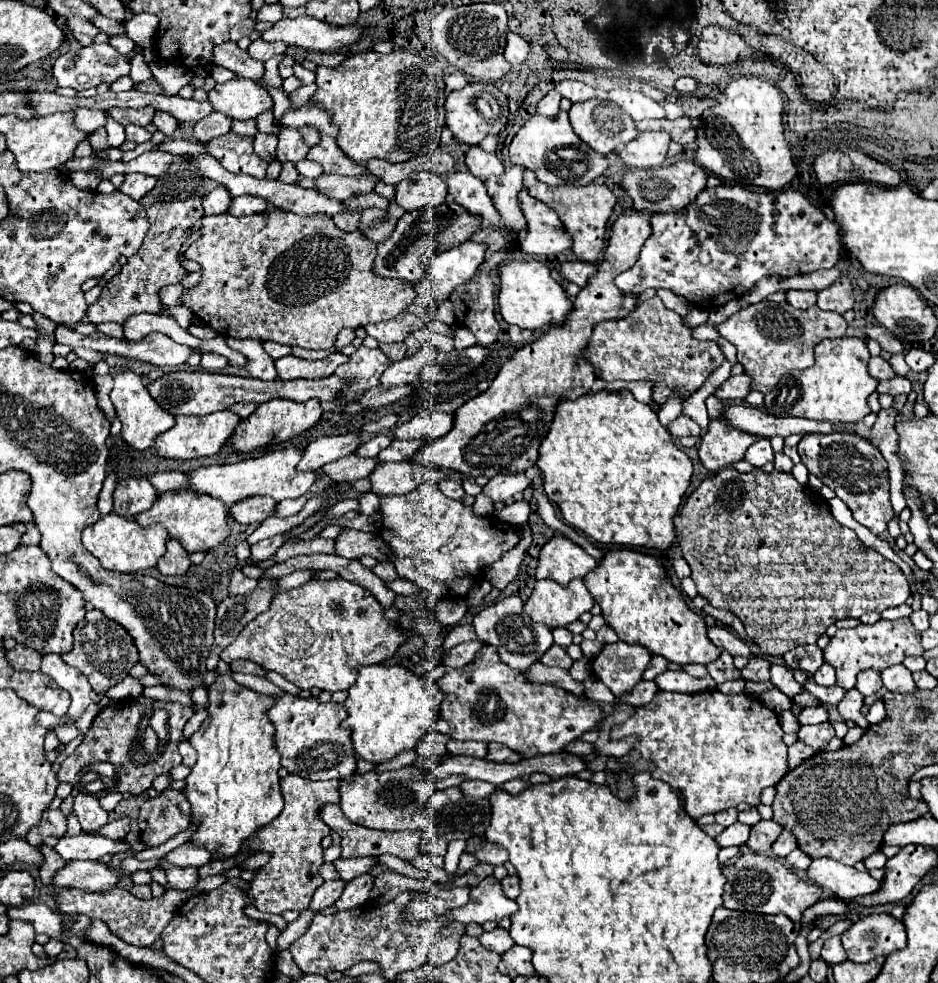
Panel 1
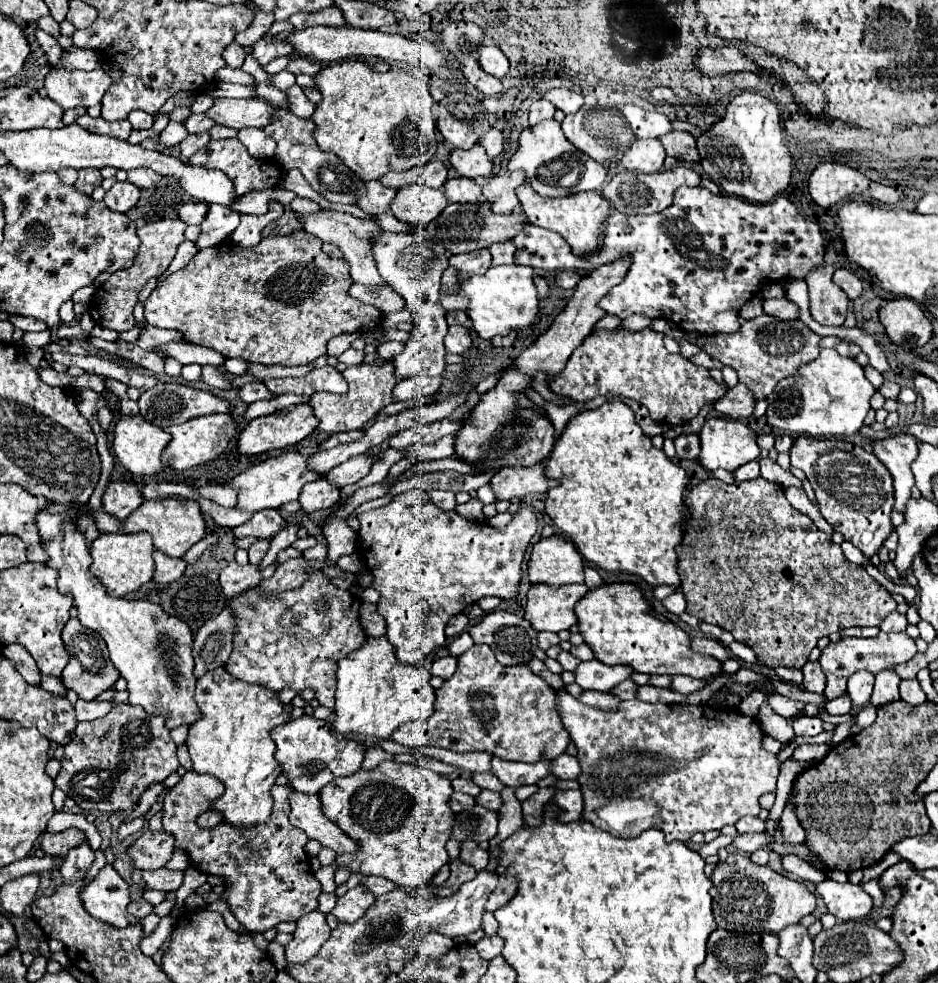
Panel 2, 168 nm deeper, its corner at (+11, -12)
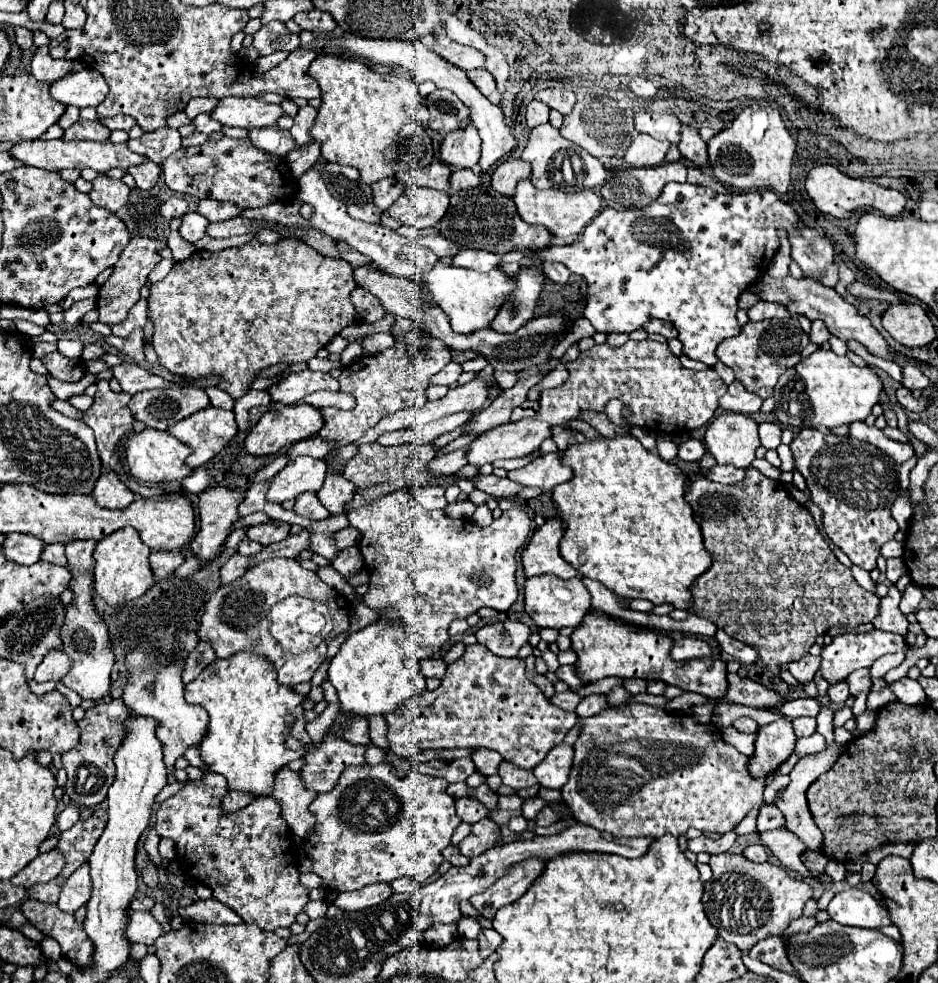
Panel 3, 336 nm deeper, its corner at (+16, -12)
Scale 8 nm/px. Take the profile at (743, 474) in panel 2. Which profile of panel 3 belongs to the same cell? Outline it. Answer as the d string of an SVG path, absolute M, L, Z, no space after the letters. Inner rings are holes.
M714 465L708 473L704 473L704 477L724 485L734 485L744 479L744 469L736 469L732 465Z

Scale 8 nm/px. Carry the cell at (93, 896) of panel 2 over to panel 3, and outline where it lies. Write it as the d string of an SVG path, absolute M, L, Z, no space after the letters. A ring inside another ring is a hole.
M128 911L128 937L134 943L144 943L144 945L154 945L154 941L164 935L162 925L150 915L150 913L140 913L140 911Z

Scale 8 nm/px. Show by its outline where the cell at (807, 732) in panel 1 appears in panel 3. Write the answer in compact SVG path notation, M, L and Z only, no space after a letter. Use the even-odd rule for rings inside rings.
M814 733L812 737L806 737L806 739L798 739L794 753L788 757L786 763L782 763L780 773L790 773L792 767L798 763L798 759L802 759L804 755L810 755L810 753L818 753L824 747L826 747L826 741L824 741L824 737L820 733Z

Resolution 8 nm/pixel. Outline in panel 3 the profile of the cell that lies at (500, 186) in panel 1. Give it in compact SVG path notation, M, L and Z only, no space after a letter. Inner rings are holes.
M508 159L502 161L492 173L492 187L502 195L514 195L514 189L520 179L528 179L532 167L522 159Z

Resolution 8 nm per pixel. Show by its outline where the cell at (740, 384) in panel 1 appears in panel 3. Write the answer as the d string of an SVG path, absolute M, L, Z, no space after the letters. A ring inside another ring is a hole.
M734 381L728 387L726 395L720 397L718 403L720 403L720 409L724 409L724 411L752 415L752 413L758 413L760 411L764 399L758 397L758 395L754 395L754 393L750 393L750 391L746 391L744 385L740 385L738 381Z

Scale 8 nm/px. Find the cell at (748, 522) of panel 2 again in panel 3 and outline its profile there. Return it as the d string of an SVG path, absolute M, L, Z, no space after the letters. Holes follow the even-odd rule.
M748 467L746 469L746 477L744 481L736 483L736 485L722 485L722 483L714 483L714 481L706 481L706 479L698 479L690 485L688 493L686 493L686 501L692 505L694 509L694 519L696 523L700 525L700 529L704 531L704 545L706 545L706 551L712 555L712 567L708 569L708 573L704 573L696 585L692 587L692 595L694 595L694 607L692 607L692 613L700 615L700 617L706 617L710 619L712 623L716 623L724 633L728 633L730 637L734 639L740 639L742 643L748 643L750 647L754 647L760 655L760 659L766 663L766 665L788 665L792 661L800 661L808 649L816 643L816 637L818 635L824 635L830 627L834 625L840 625L840 627L856 627L856 625L862 625L862 623L872 623L872 617L876 617L878 613L878 605L880 605L880 599L874 595L874 593L868 593L866 589L862 589L860 585L856 585L852 573L850 573L850 567L844 567L836 557L834 553L830 551L828 543L824 541L824 537L818 533L816 529L816 523L814 523L814 517L812 513L800 505L796 499L792 499L792 495L788 493L788 487L780 481L774 481L774 479L768 479L766 475L762 475L758 469L754 467Z

